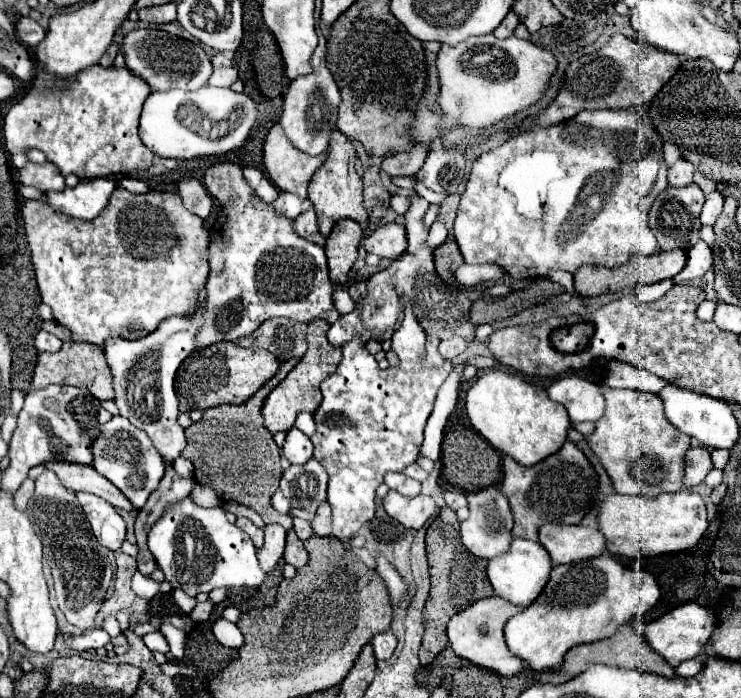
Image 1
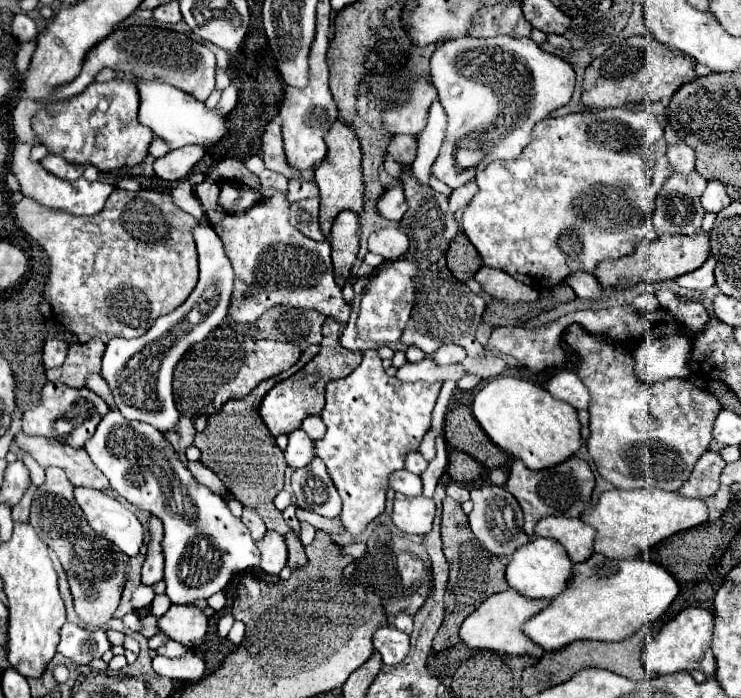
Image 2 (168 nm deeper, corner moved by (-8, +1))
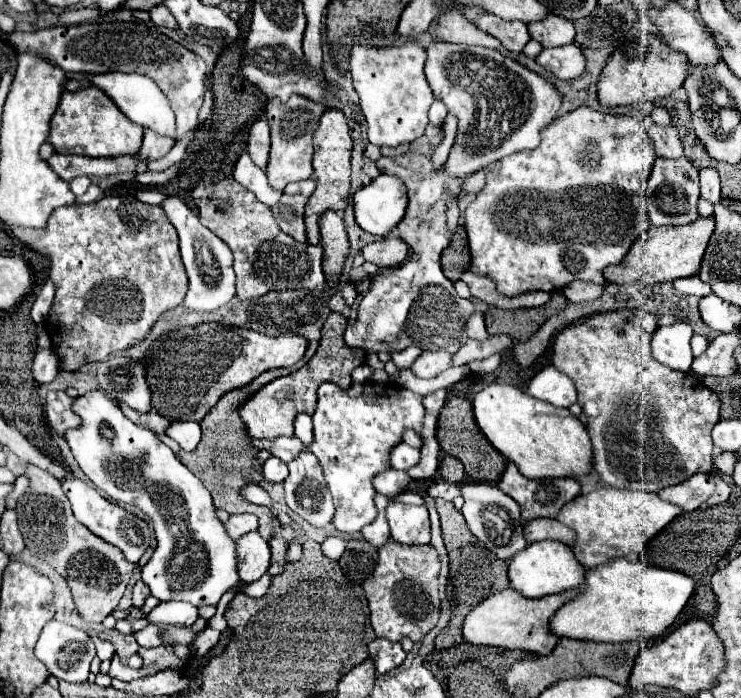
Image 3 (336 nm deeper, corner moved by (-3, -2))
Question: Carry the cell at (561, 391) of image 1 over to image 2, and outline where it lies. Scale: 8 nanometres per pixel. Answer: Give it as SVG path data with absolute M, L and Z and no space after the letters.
M562 369L562 371L554 373L548 379L546 389L548 389L548 393L552 393L552 397L570 403L574 409L588 409L588 405L590 405L588 389L572 371Z

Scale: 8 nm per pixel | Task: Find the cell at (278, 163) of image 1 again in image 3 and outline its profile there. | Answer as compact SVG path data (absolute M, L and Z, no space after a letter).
M259 118L249 132L249 142L247 142L247 152L251 156L251 160L265 170L267 162L269 162L269 124L265 118Z

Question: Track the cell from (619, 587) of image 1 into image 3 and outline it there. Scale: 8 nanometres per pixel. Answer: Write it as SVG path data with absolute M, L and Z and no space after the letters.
M613 558L585 572L585 586L579 596L563 604L551 618L549 630L559 638L591 640L591 642L629 642L641 638L655 638L663 634L683 610L693 594L693 580L675 570L663 570L647 566L643 562L629 562L625 558Z

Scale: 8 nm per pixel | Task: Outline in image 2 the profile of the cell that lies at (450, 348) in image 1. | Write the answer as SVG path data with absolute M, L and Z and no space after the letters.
M442 345L438 351L432 353L432 359L436 365L452 365L452 363L462 363L466 359L466 351L460 345Z

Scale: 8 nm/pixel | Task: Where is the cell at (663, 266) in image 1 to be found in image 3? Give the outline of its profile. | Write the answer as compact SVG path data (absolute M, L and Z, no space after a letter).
M699 218L695 224L689 226L679 226L679 228L655 228L651 226L643 236L635 240L631 250L627 252L625 260L615 266L607 266L603 270L603 276L607 282L613 284L627 284L641 280L645 284L655 284L655 282L671 282L677 278L687 278L695 276L701 268L703 252L707 248L707 240L713 232L711 218Z

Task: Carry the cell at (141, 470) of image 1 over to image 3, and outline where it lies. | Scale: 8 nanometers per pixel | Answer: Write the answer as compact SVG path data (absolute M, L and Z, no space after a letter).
M101 390L79 396L73 404L83 426L65 434L87 478L117 502L137 506L151 518L157 538L153 558L143 566L143 582L161 602L183 600L195 606L217 604L239 582L237 544L217 518L203 482L153 432L133 424Z

